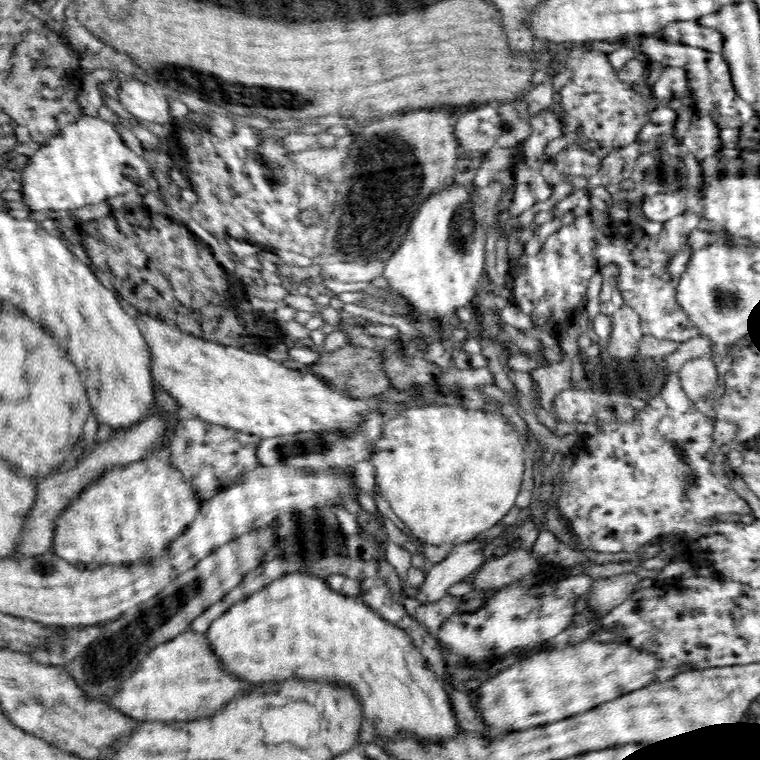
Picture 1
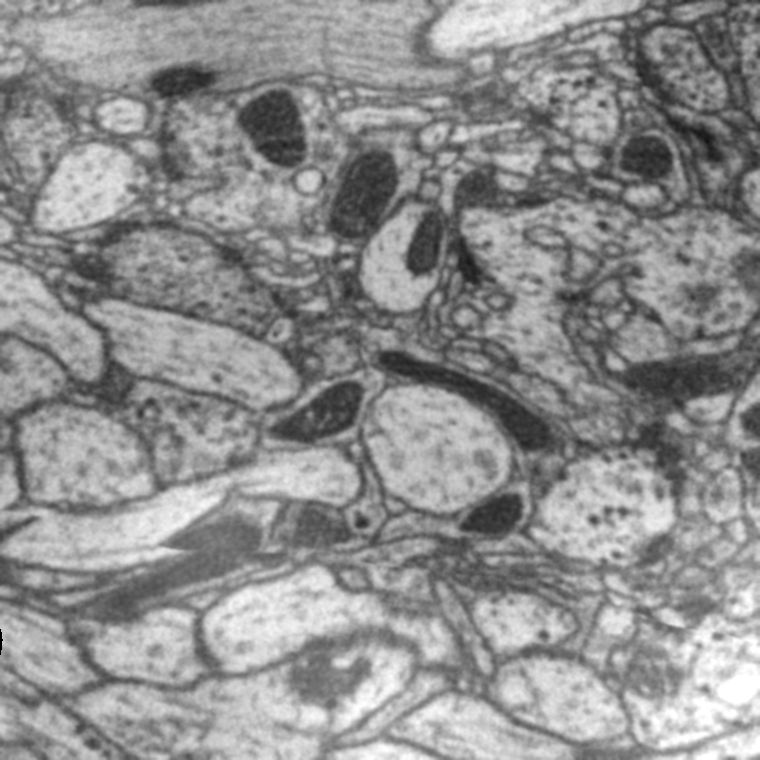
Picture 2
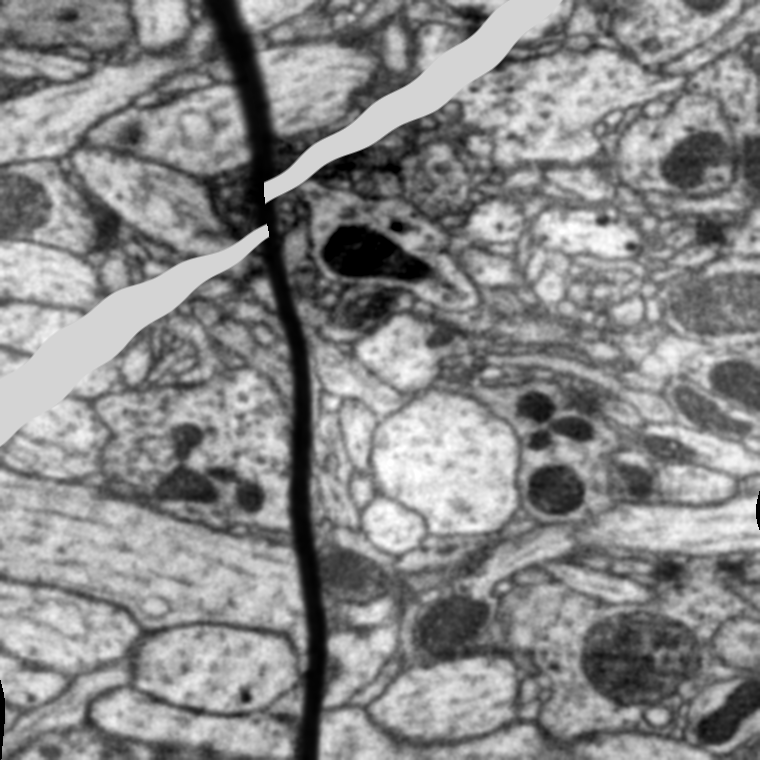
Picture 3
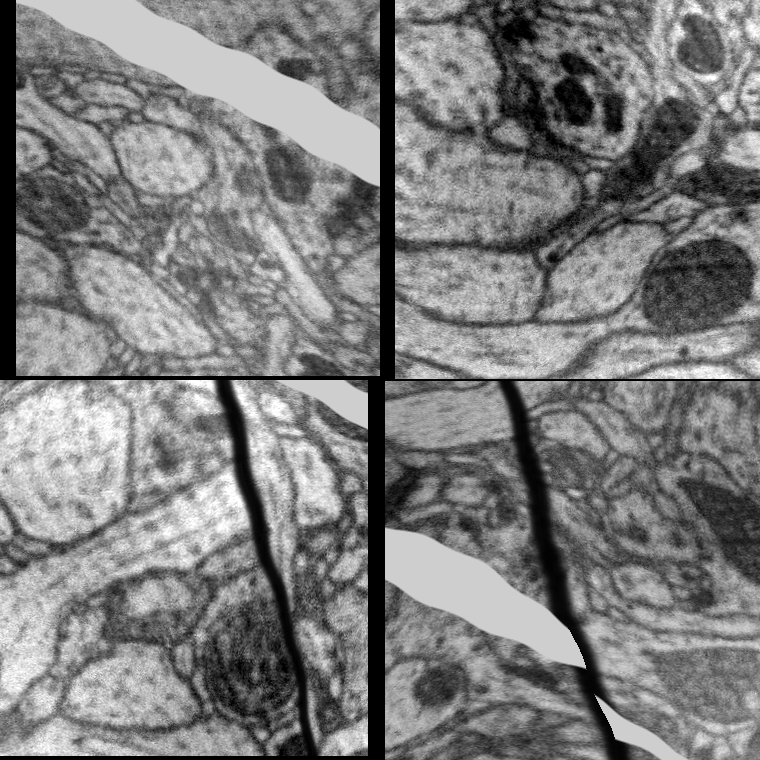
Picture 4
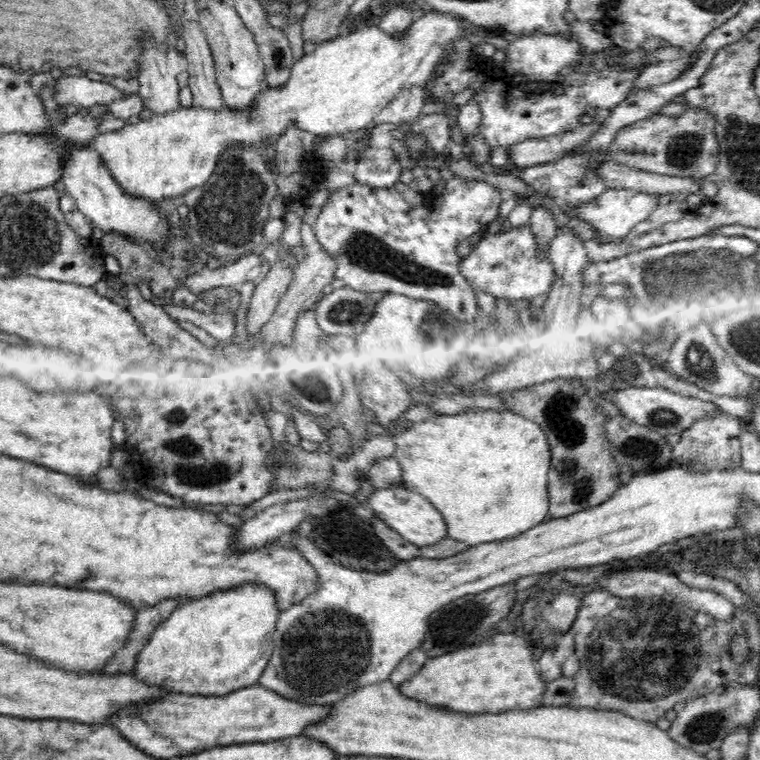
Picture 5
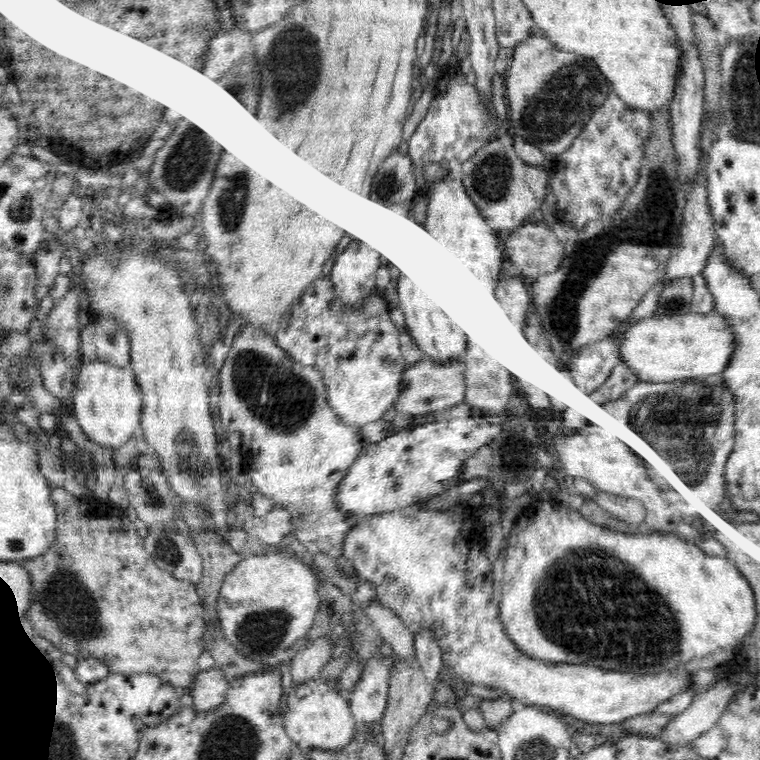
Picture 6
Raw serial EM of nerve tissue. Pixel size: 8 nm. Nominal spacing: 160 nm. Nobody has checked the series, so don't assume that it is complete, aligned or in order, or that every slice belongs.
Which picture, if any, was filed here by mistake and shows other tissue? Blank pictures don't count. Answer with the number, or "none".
6

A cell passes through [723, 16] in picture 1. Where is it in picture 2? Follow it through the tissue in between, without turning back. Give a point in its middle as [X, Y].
[713, 32]

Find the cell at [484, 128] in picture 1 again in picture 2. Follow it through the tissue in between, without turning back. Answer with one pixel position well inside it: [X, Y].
[432, 138]

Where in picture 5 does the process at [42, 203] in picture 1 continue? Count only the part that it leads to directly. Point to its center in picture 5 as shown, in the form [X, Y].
[339, 88]

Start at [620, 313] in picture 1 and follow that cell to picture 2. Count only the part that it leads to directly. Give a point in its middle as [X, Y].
[648, 341]

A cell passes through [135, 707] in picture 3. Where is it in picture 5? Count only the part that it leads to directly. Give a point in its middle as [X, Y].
[175, 726]

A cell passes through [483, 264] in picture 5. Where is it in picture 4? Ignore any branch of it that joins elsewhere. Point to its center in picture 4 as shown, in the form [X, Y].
[724, 683]

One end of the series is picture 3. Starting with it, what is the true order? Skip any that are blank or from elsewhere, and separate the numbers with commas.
3, 5, 4, 2, 1

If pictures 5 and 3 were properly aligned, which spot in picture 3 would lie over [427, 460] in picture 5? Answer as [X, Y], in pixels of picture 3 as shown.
[391, 458]

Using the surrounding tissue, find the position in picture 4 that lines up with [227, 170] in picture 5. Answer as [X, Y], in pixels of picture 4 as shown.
[237, 178]

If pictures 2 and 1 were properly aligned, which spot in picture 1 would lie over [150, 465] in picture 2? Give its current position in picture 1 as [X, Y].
[167, 500]

